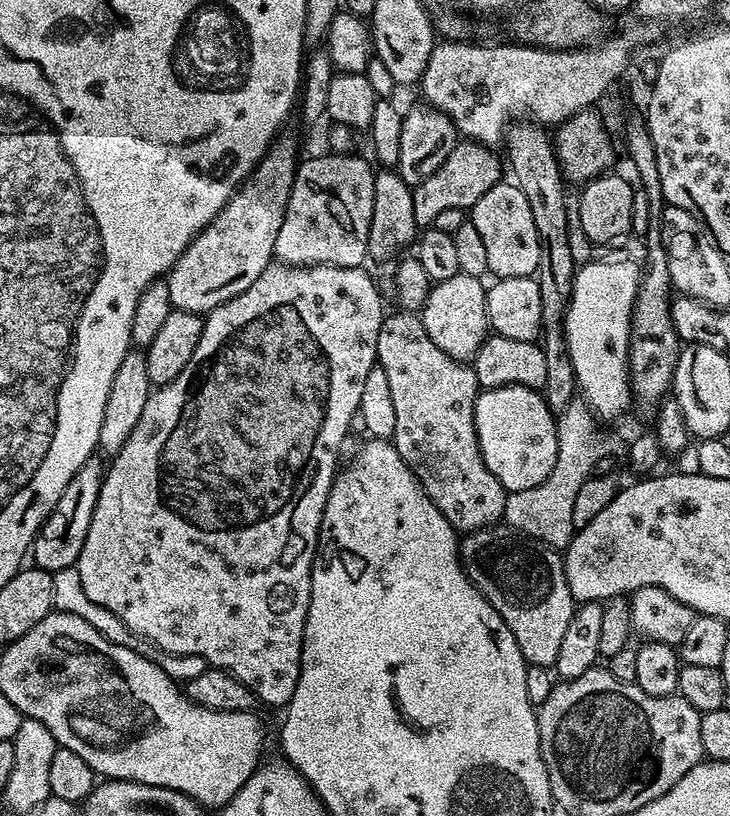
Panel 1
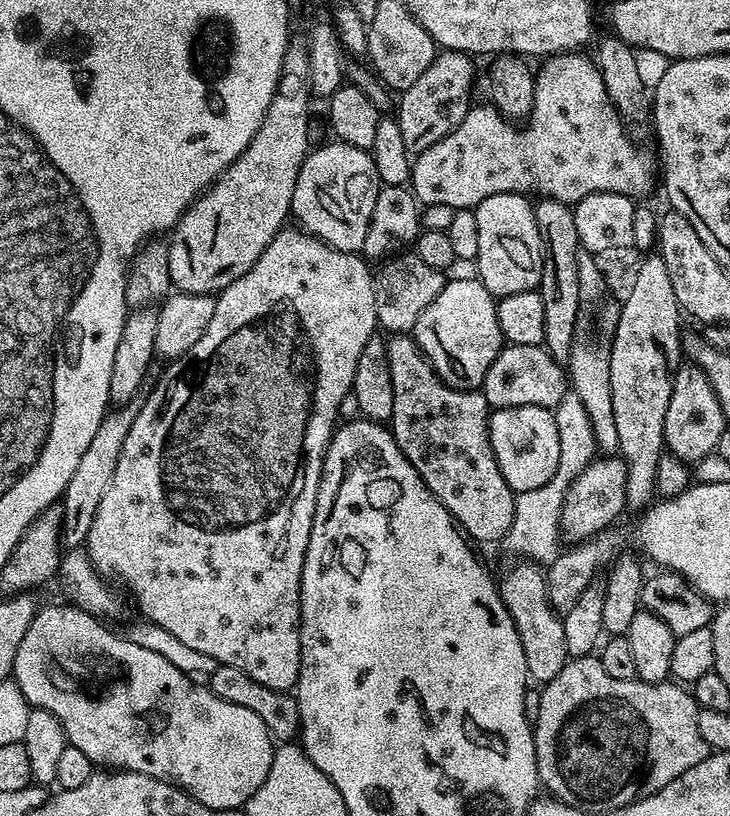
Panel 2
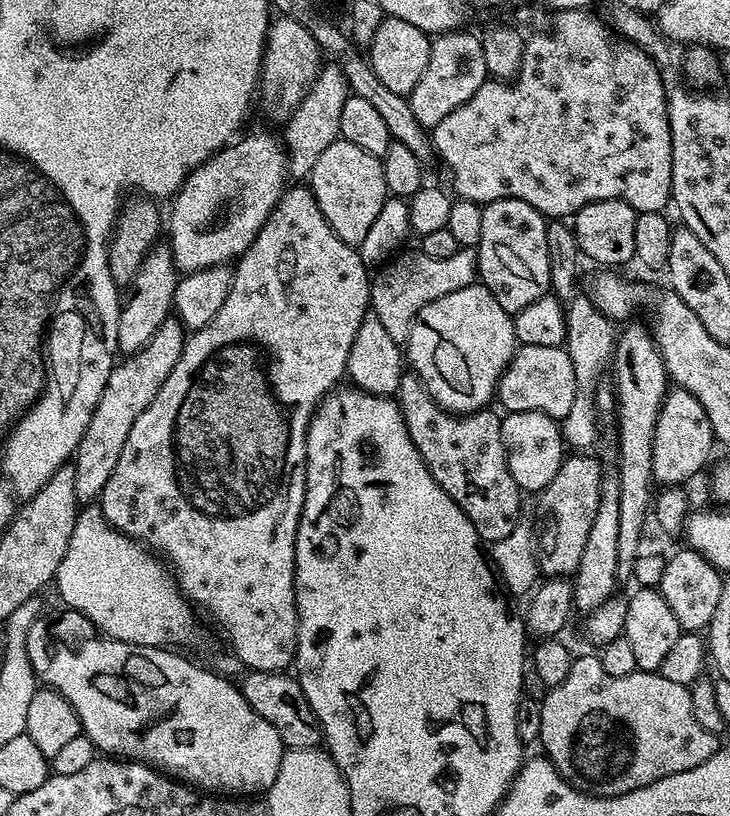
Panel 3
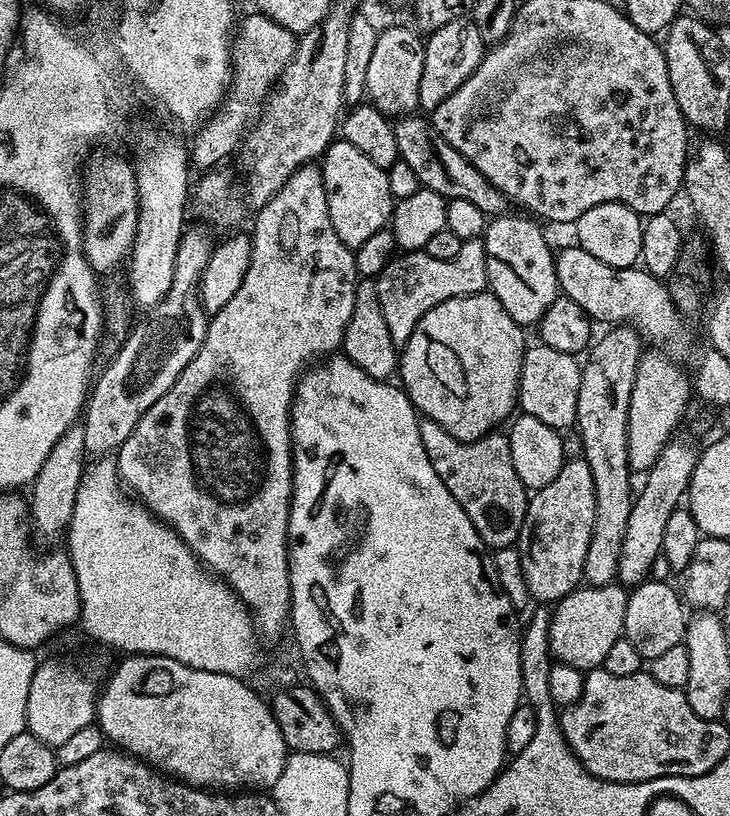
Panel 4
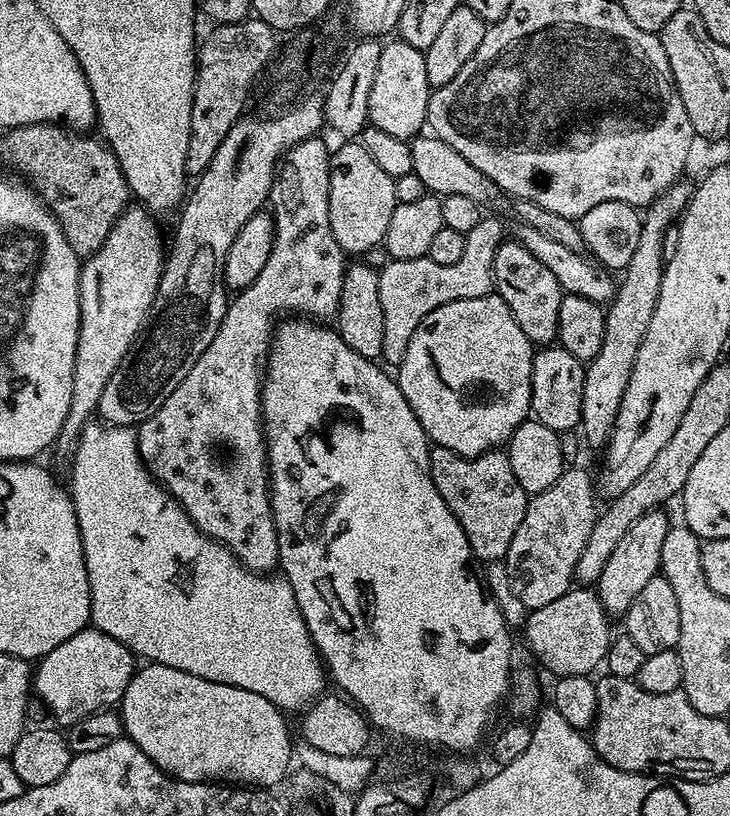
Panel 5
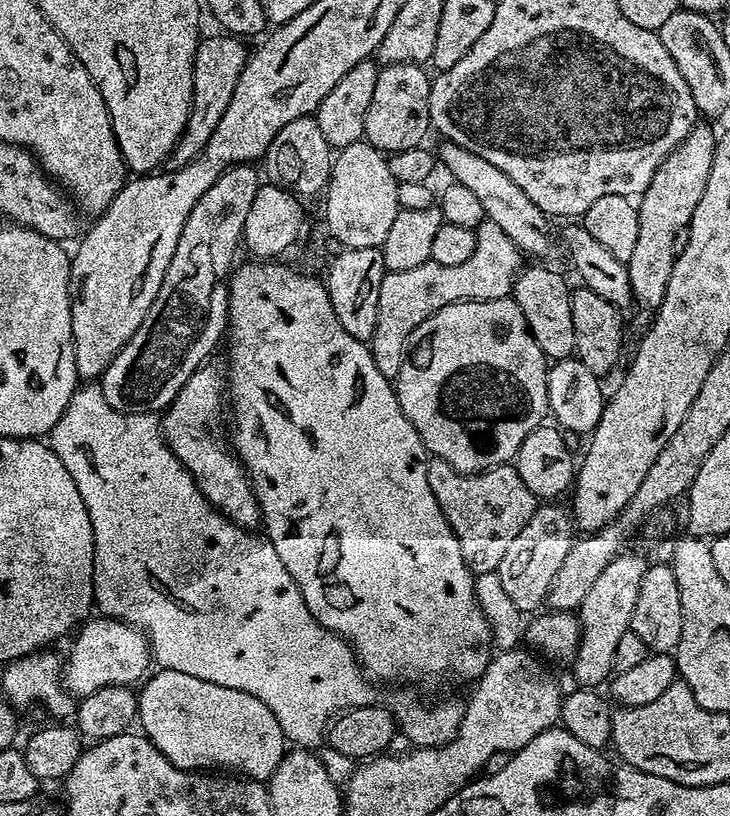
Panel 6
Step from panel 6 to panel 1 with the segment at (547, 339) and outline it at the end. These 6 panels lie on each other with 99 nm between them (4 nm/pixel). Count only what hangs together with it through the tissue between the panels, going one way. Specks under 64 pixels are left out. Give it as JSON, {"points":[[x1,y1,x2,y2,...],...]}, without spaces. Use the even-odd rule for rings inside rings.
{"points":[[501,182,486,190,486,194,482,194,482,198,478,198,470,210,470,223,478,226,478,234,482,234,488,271,493,277,535,277,539,273,538,226,534,226,534,214,530,211,530,202,526,202,526,194,522,194,515,182]]}

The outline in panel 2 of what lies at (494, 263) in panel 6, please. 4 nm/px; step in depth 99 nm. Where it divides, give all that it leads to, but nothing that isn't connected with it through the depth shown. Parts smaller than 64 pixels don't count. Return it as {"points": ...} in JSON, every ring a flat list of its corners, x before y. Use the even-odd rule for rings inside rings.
{"points":[[397,254,385,260,379,265,374,279,376,323,388,334,411,333,418,322,418,314,422,314,422,310,426,310,426,306,438,298,446,283,445,273,434,270,434,266,426,266,426,262,415,254]]}

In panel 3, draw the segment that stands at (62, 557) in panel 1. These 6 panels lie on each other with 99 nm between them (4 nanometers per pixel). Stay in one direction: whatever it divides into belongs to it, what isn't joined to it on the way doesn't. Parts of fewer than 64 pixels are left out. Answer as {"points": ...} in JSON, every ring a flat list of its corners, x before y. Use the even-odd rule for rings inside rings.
{"points":[[169,318,162,322,162,326,158,326,158,330,154,330,154,338,150,338,142,350,132,356,124,356,121,364,119,361,113,367,98,398,98,406,94,406,94,414,74,453,74,490,77,501,95,501,106,482,110,482,110,474,114,466,118,466,118,454,122,454,122,446,126,446,126,434,130,434,130,426,138,422,138,414,142,414,142,410,154,402,154,394,162,390,162,382,166,382,166,378,170,378,170,370,178,366,185,339,184,325,179,319]]}

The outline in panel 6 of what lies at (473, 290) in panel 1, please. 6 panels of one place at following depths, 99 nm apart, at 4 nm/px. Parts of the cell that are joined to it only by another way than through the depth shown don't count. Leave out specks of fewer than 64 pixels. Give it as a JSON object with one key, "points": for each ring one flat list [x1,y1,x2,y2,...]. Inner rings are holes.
{"points":[[515,299,463,300,435,312,410,334,400,372,394,378,402,414,410,418,425,449,463,475,512,464,522,442,545,423,550,361,538,346]]}

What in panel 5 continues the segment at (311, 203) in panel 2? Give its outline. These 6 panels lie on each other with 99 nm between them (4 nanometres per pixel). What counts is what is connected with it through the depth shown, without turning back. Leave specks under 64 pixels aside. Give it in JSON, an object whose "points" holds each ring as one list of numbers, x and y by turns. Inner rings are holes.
{"points":[[344,142,340,149,331,153,330,159,330,230,334,230,334,238,338,238,338,246,346,254,359,252,365,254,372,248,381,247,386,230,390,230,390,218,394,214,397,201,395,196,396,181,386,170,378,167,378,162,366,154,363,144]]}

